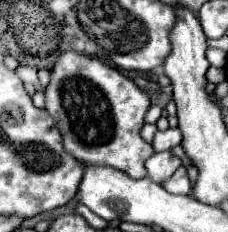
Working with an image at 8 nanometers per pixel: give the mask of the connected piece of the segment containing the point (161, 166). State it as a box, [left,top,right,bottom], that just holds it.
[146,151,182,183]

